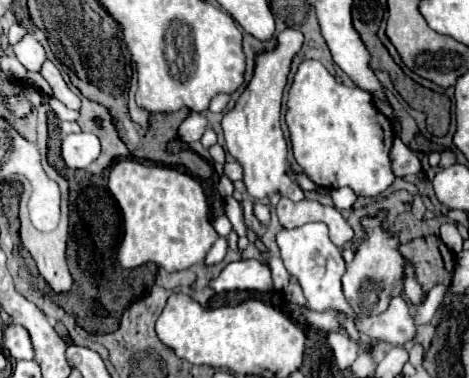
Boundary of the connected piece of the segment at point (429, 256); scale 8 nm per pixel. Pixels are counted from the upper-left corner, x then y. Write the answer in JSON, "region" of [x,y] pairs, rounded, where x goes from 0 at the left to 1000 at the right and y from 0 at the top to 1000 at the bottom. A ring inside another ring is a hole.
{"region":[[[898,630],[898,635],[876,635],[876,640],[868,640],[868,646],[855,646],[855,656],[851,656],[855,672],[885,698],[885,725],[889,725],[889,741],[893,741],[893,751],[902,757],[902,772],[906,772],[906,778],[910,778],[928,751],[962,757],[966,704],[957,709],[957,704],[949,698],[949,683],[945,683],[940,661],[928,656],[932,640],[936,640],[936,651],[940,651],[940,635],[936,635],[936,630],[932,630],[932,635],[915,635],[915,640],[910,640],[906,630]]]}

